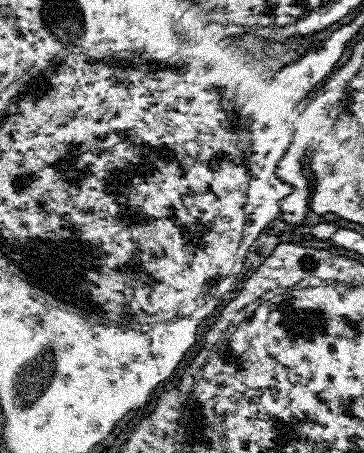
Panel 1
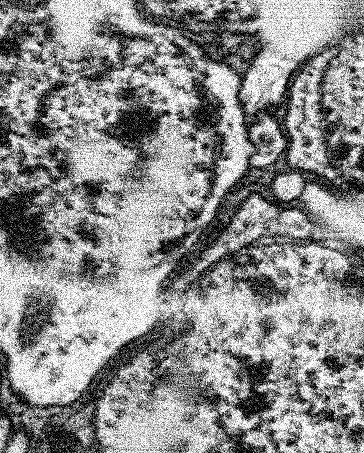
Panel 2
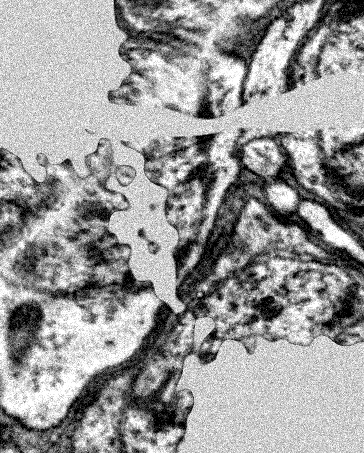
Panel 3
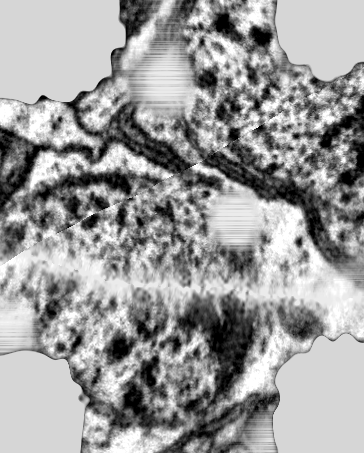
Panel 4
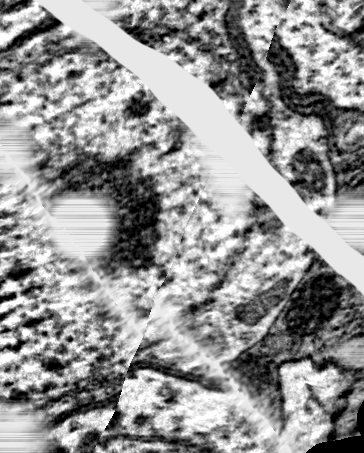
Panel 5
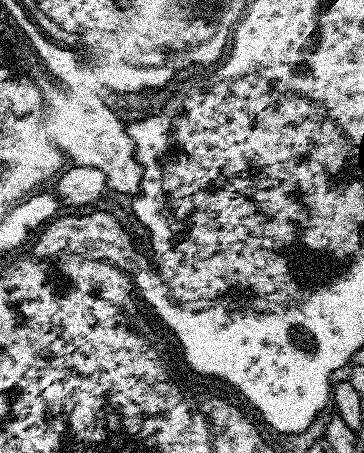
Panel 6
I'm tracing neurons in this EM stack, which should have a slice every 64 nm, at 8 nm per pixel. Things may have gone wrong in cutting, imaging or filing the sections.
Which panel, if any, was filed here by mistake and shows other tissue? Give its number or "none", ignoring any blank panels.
5

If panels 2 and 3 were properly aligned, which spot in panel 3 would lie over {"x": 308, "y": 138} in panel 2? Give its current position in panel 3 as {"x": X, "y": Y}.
{"x": 307, "y": 162}

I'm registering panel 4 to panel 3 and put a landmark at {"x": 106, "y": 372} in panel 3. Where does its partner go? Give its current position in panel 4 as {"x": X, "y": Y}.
{"x": 319, "y": 235}

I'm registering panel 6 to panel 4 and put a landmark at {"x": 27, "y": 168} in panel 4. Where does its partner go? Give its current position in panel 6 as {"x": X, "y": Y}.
{"x": 138, "y": 108}

